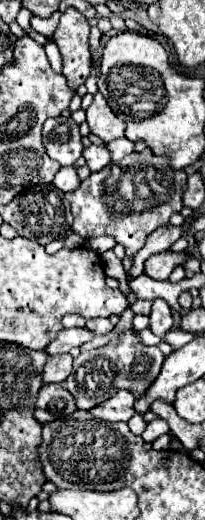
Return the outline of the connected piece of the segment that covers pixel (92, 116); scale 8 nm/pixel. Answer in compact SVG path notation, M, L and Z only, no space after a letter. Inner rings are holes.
M99 92L95 94L91 106L87 108L87 124L95 136L105 140L105 144L115 138L121 138L125 132L125 124L113 114L113 110Z

